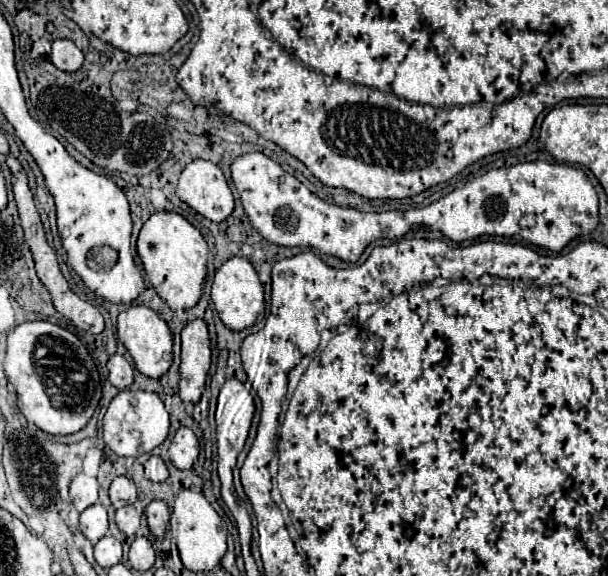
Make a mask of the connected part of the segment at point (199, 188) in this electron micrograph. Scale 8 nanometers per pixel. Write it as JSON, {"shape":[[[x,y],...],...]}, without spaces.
{"shape":[[[205,159],[191,161],[177,185],[177,197],[209,221],[223,221],[233,211],[233,193],[221,169]]]}

